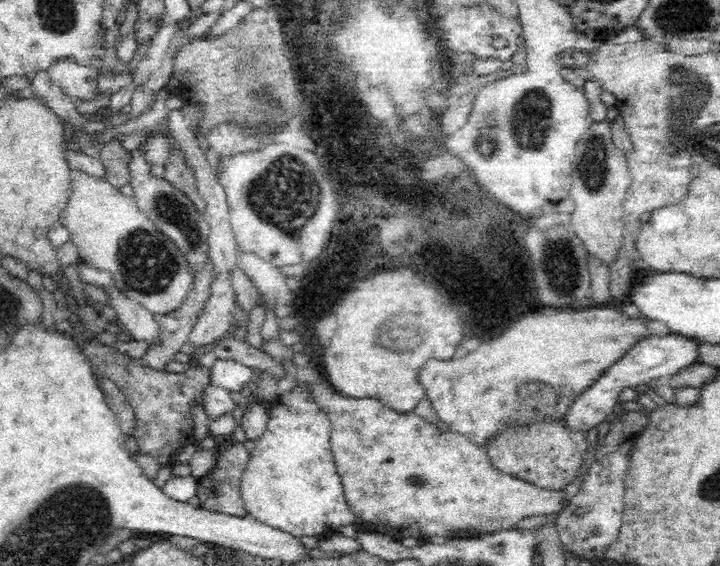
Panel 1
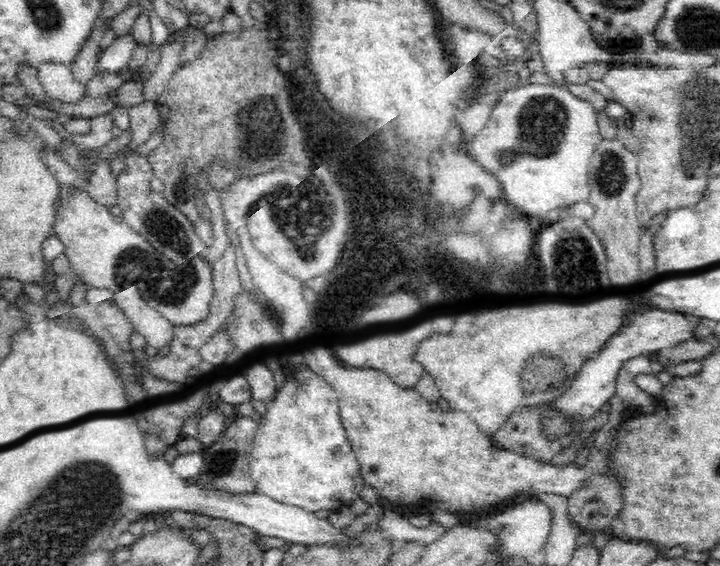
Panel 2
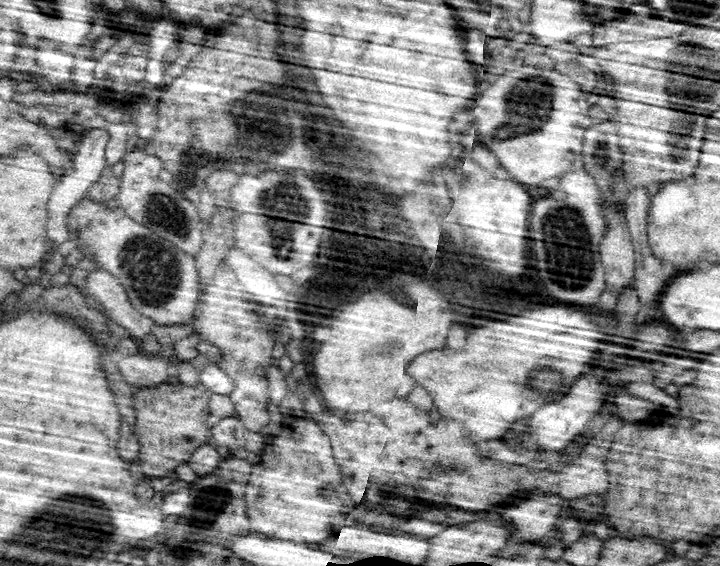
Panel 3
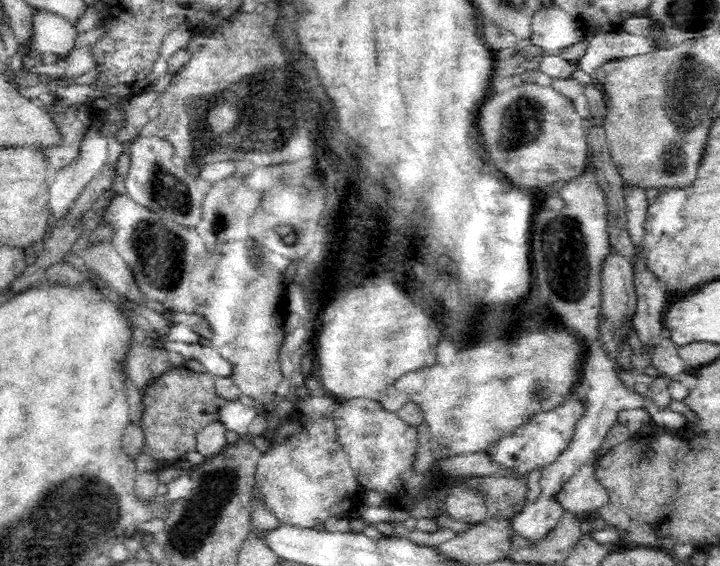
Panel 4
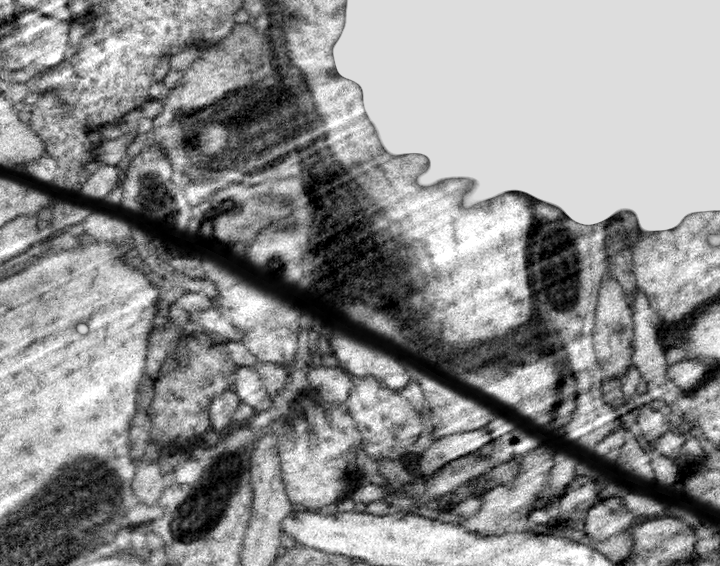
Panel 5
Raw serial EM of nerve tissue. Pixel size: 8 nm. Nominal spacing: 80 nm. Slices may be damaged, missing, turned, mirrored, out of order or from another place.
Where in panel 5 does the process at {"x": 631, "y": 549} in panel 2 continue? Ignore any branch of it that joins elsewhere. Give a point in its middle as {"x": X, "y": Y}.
{"x": 659, "y": 545}

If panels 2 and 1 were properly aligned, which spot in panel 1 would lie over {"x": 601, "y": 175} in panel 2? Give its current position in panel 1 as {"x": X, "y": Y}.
{"x": 587, "y": 166}

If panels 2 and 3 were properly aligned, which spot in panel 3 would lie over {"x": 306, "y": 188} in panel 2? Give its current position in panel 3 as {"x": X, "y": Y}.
{"x": 287, "y": 191}

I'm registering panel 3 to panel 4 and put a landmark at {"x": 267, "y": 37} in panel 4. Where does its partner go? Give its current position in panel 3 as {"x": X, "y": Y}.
{"x": 263, "y": 51}

